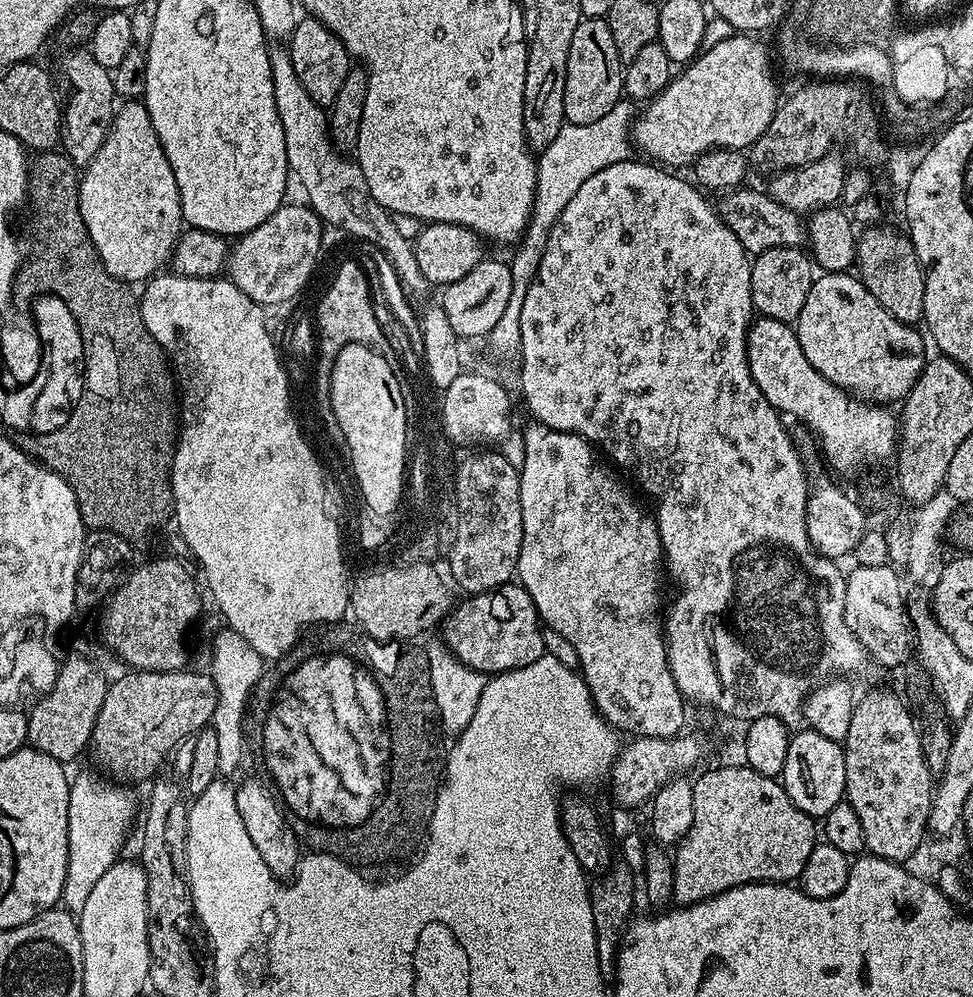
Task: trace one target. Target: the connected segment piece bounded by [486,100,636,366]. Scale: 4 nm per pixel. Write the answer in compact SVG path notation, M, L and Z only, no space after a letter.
M628 100L616 103L605 117L596 122L586 124L565 123L550 146L541 151L536 165L536 193L532 217L528 220L523 233L515 245L516 253L510 257L512 281L510 282L510 298L502 319L490 330L486 337L492 356L500 364L519 365L522 354L522 302L526 302L526 290L530 290L530 282L538 274L538 266L542 262L542 254L546 250L546 242L550 239L550 230L554 230L554 222L566 210L570 198L578 194L582 182L587 182L598 170L606 166L627 160L631 157L631 127L636 116L635 105Z

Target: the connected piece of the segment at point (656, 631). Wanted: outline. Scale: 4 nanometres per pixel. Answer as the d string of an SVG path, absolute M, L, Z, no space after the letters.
M544 424L529 425L522 432L524 461L518 469L522 502L518 582L530 594L541 621L576 651L580 659L578 671L588 684L596 711L606 723L621 733L632 732L628 734L633 737L669 740L683 729L680 727L684 724L686 701L668 665L666 620L662 608L660 612L662 549L656 517L632 497L631 490L611 472L613 469L588 441Z

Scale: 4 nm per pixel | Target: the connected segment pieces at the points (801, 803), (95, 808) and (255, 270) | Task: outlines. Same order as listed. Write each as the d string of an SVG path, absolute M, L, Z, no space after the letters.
M810 727L803 731L789 739L782 783L790 802L794 802L798 810L813 818L824 818L845 799L846 758L843 747L837 741L825 738Z
M95 771L73 775L70 780L70 810L68 811L68 865L66 882L60 895L63 907L73 914L79 914L86 906L94 885L102 874L110 870L121 859L124 843L132 823L137 823L136 796L131 787L108 778L101 778Z
M285 202L278 210L274 210L270 218L266 218L266 222L262 222L262 226L250 230L231 245L226 265L227 279L234 281L238 290L242 290L242 294L246 294L246 298L250 298L255 304L284 304L287 300L294 299L307 286L308 279L316 268L316 259L320 256L320 243L324 240L324 231L324 221L307 203Z

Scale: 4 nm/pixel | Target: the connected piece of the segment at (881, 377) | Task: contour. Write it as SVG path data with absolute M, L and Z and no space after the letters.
M851 271L817 275L794 327L806 362L822 378L865 402L892 406L903 401L926 363L921 329L894 318Z

